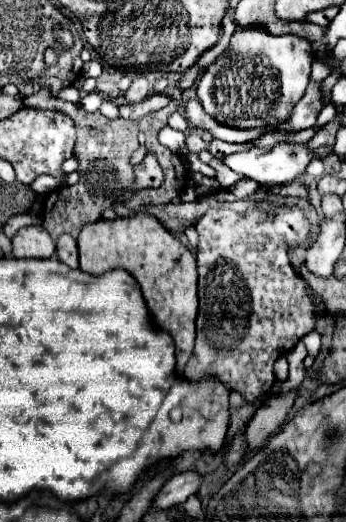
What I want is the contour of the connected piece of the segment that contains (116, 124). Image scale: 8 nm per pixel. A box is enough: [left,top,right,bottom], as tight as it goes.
[23,89,141,239]

